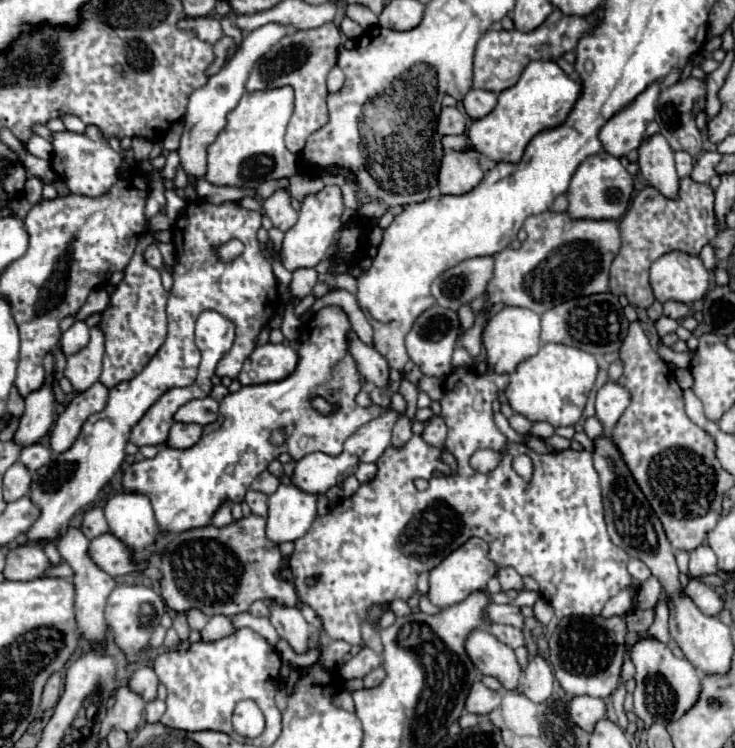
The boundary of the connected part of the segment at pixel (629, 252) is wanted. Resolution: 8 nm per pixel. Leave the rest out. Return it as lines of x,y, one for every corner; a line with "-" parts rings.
690,178
680,180
680,198
668,200
656,188
646,186
636,194
628,212
620,222
622,248
610,268
610,292
624,294
632,306
650,308
654,296
650,296
648,270
650,264
664,256
666,252
680,250
688,254
698,254
702,246
716,238
714,224
714,192
708,184
698,184

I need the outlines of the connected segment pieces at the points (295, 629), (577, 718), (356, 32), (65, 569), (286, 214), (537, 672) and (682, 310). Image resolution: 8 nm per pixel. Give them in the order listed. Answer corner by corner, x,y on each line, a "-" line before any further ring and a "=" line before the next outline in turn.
270,604
270,622
278,630
278,634
292,646
296,654
304,654
310,650
308,646
308,634
310,624
304,620
298,608
286,608
278,604
=
576,696
570,704
570,718
582,730
592,732
596,722
606,718
606,702
602,698
=
344,18
340,28
342,28
342,32
344,32
348,38
352,38
352,40
356,40
356,38
362,34
360,24
358,24
358,22
354,22
354,20
350,20
350,18
=
60,560
60,564
50,564
50,570
46,570
46,574
48,576
58,576
58,578
72,578
74,576
72,568
64,560
=
278,188
272,196
268,196
264,202
264,214
272,220
272,224
276,228
280,228
282,232
290,230
290,226
296,224
298,220
298,212
292,208
290,204
290,194
284,188
=
540,656
530,658
528,668
524,670
524,676
520,680
520,688
522,694
526,698
530,698
536,704
542,704
548,700
550,692
552,692
552,668
548,666
546,660
542,660
=
670,300
670,302
664,304
664,314
674,318
674,320
682,320
684,316
688,316
688,312
690,312
690,308
686,304
682,304
682,302

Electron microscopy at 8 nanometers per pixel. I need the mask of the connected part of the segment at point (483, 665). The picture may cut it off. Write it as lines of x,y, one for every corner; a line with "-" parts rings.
474,630
466,640
466,652
474,666
486,674
494,676
504,690
516,690
522,676
522,668
510,646
498,642
488,630

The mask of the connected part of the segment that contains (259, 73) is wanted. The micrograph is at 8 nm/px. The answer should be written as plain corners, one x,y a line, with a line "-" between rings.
326,22
312,30
298,30
296,34
282,38
268,54
264,54
256,62
254,70
250,72
250,78
246,82
246,92
258,92
282,86
294,88
294,114
286,130
286,148
292,154
302,152
308,136
328,122
326,76
336,66
341,44
340,28
334,22

